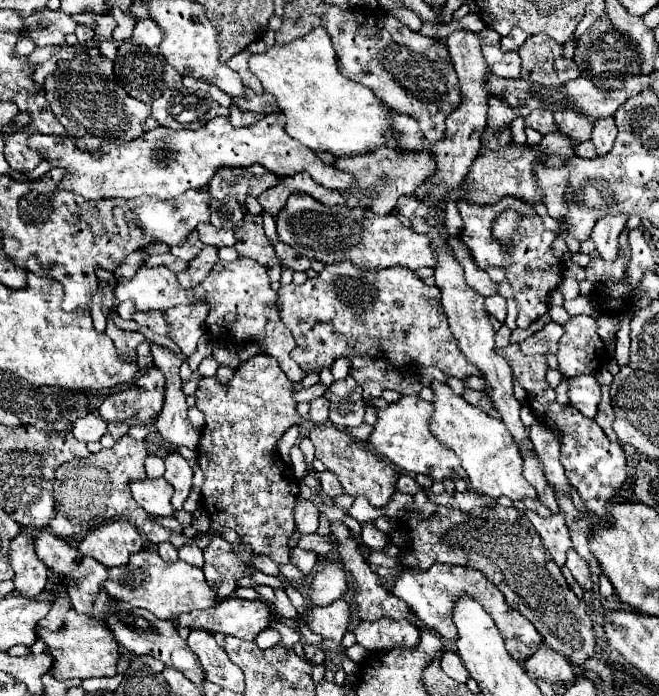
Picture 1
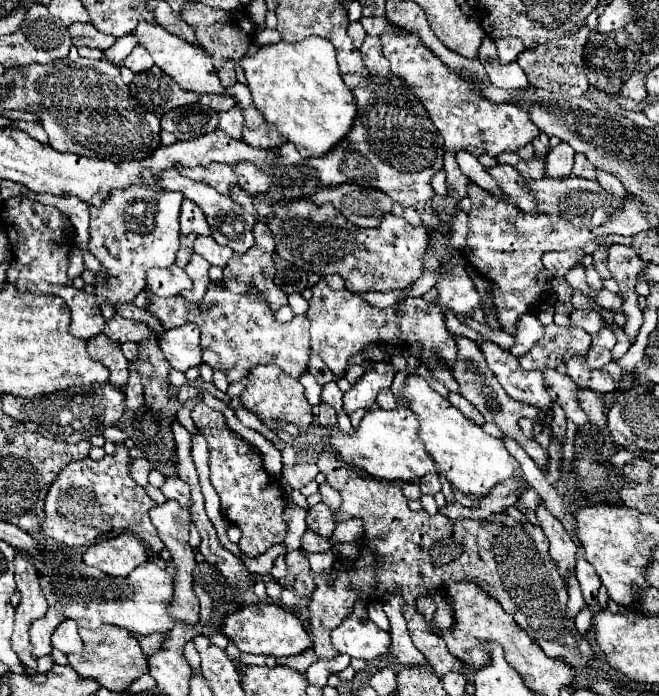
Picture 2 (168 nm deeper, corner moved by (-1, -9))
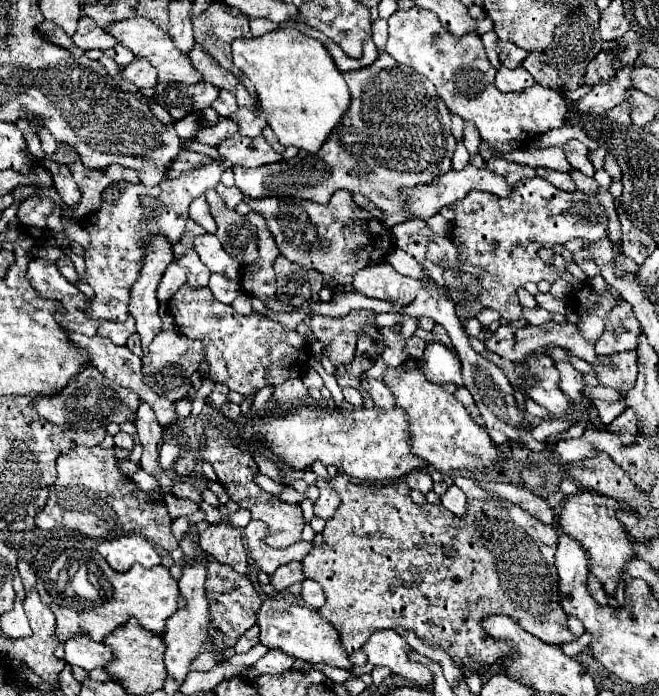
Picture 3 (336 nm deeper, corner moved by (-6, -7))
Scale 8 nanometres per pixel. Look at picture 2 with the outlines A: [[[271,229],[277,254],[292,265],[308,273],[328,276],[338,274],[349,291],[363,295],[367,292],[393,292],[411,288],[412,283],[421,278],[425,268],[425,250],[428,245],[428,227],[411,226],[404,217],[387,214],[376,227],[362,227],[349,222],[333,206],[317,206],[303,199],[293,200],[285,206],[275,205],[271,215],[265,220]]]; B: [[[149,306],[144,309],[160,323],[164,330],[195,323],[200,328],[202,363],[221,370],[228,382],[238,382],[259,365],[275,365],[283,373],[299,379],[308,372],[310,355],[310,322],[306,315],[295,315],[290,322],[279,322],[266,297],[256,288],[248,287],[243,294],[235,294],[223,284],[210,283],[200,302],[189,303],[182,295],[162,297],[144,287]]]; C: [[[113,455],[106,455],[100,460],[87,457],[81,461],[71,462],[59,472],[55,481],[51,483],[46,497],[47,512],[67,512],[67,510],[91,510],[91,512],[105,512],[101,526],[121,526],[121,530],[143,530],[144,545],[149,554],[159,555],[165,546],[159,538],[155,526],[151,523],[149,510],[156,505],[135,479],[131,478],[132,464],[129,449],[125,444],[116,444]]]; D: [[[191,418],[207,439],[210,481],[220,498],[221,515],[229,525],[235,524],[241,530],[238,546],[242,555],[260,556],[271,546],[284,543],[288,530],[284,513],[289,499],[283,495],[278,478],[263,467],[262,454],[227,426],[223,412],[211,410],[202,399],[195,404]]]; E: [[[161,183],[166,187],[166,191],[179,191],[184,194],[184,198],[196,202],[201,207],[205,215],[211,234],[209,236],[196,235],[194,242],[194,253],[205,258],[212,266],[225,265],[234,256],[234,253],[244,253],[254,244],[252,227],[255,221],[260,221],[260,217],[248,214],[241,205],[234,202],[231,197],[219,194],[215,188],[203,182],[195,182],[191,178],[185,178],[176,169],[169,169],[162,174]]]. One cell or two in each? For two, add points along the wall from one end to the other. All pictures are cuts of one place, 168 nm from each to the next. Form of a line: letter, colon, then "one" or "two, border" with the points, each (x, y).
A: one
B: one
C: one
D: one
E: two, border (210, 235), (221, 245), (229, 246), (234, 252)

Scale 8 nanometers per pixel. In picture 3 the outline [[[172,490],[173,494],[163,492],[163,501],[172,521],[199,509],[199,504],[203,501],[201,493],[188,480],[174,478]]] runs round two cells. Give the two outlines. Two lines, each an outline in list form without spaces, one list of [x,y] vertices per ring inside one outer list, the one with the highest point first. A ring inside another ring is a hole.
[[[174,478],[172,490],[173,496],[176,498],[193,500],[193,502],[196,502],[198,505],[203,501],[199,490],[194,488],[188,480],[183,481],[181,479]]]
[[[163,492],[163,501],[167,505],[168,515],[172,521],[177,520],[182,516],[195,513],[199,509],[199,505],[193,500],[184,498],[176,498],[173,494],[166,494]]]

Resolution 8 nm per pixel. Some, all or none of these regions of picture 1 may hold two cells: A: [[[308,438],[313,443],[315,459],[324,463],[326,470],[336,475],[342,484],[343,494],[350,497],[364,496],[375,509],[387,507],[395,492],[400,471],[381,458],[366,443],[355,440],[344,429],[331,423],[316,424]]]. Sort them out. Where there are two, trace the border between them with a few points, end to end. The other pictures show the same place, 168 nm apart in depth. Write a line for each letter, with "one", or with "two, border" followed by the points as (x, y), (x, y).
A: one

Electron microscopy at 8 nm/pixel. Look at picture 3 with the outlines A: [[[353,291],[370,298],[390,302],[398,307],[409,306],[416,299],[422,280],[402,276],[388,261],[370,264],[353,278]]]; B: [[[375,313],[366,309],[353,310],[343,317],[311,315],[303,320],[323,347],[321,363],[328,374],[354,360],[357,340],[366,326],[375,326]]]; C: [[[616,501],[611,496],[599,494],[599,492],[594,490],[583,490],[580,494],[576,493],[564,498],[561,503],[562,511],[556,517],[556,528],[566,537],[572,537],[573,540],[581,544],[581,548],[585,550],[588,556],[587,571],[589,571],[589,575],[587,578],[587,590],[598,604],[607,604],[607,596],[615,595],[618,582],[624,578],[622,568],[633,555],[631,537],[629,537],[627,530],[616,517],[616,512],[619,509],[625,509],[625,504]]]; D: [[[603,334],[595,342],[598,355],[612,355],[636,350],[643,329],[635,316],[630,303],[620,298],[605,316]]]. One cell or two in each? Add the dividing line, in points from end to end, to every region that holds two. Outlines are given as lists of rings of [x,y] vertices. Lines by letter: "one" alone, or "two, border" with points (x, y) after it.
A: one
B: one
C: two, border (589, 575), (593, 575), (601, 583), (607, 595)
D: one

